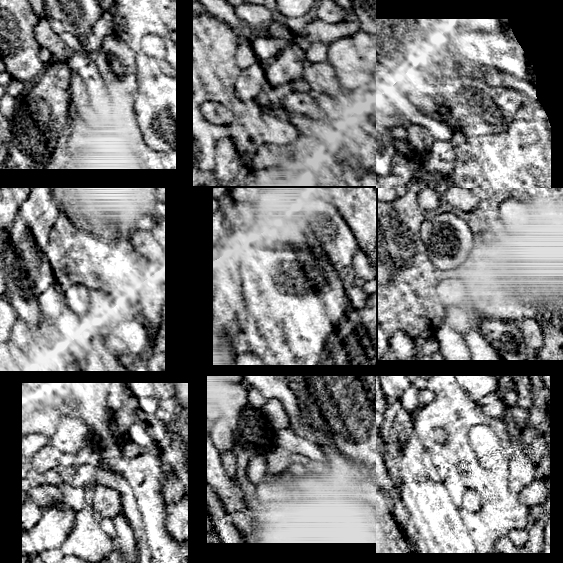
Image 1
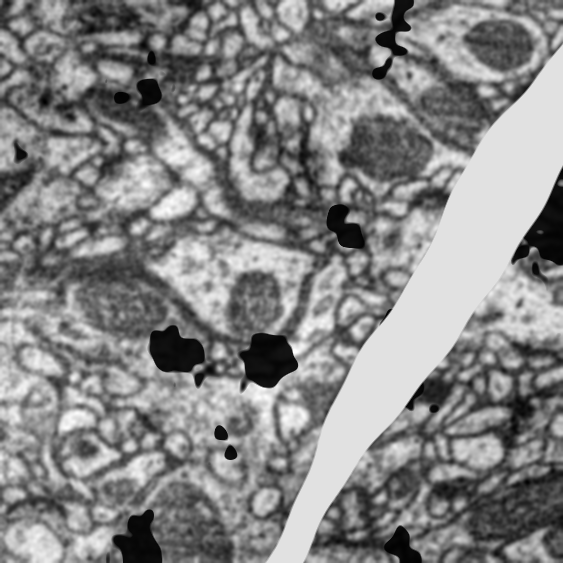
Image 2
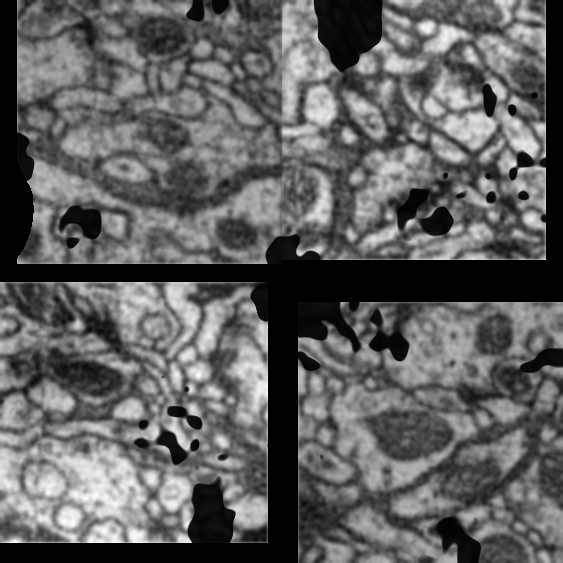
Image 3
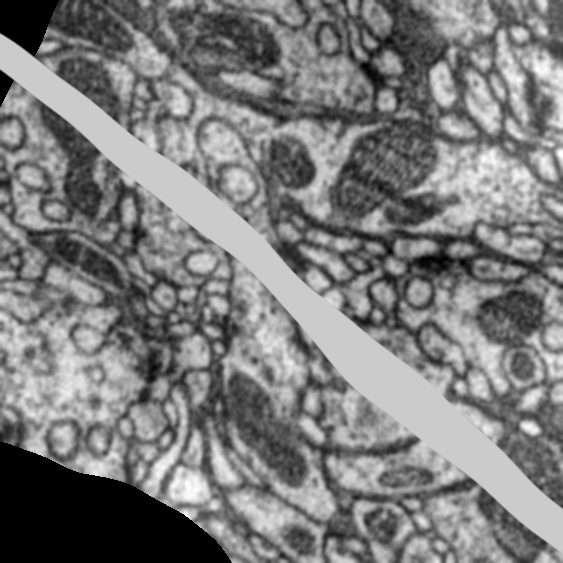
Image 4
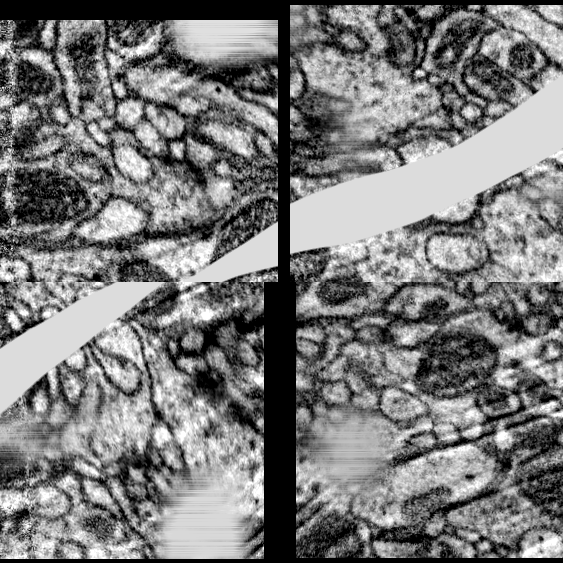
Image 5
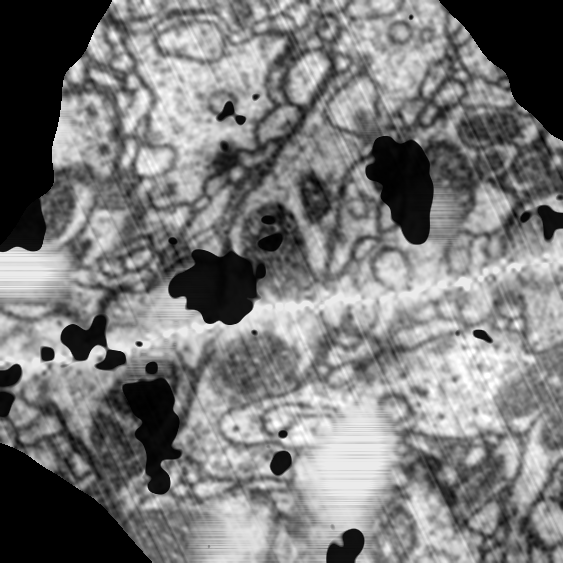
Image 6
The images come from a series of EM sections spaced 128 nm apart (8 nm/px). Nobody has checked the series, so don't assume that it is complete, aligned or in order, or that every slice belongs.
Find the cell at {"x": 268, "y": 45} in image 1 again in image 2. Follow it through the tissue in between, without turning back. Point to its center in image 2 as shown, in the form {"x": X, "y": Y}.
{"x": 525, "y": 377}

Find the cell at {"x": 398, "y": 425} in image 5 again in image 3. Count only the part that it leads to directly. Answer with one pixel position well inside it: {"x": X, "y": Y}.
{"x": 394, "y": 441}

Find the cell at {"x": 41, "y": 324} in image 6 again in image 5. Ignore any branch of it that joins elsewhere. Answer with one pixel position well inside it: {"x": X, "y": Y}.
{"x": 61, "y": 113}

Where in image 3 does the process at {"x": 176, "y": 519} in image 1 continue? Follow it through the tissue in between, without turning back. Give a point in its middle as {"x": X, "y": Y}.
{"x": 53, "y": 398}

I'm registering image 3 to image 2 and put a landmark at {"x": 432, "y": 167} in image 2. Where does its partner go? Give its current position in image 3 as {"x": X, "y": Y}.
{"x": 460, "y": 422}

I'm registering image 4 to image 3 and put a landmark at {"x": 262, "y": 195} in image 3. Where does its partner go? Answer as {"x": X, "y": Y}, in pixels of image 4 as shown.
{"x": 334, "y": 143}

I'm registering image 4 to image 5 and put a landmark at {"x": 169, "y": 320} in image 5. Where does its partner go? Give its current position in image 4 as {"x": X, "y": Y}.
{"x": 289, "y": 192}

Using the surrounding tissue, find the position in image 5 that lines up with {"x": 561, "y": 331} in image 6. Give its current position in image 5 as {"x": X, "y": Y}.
{"x": 371, "y": 515}

